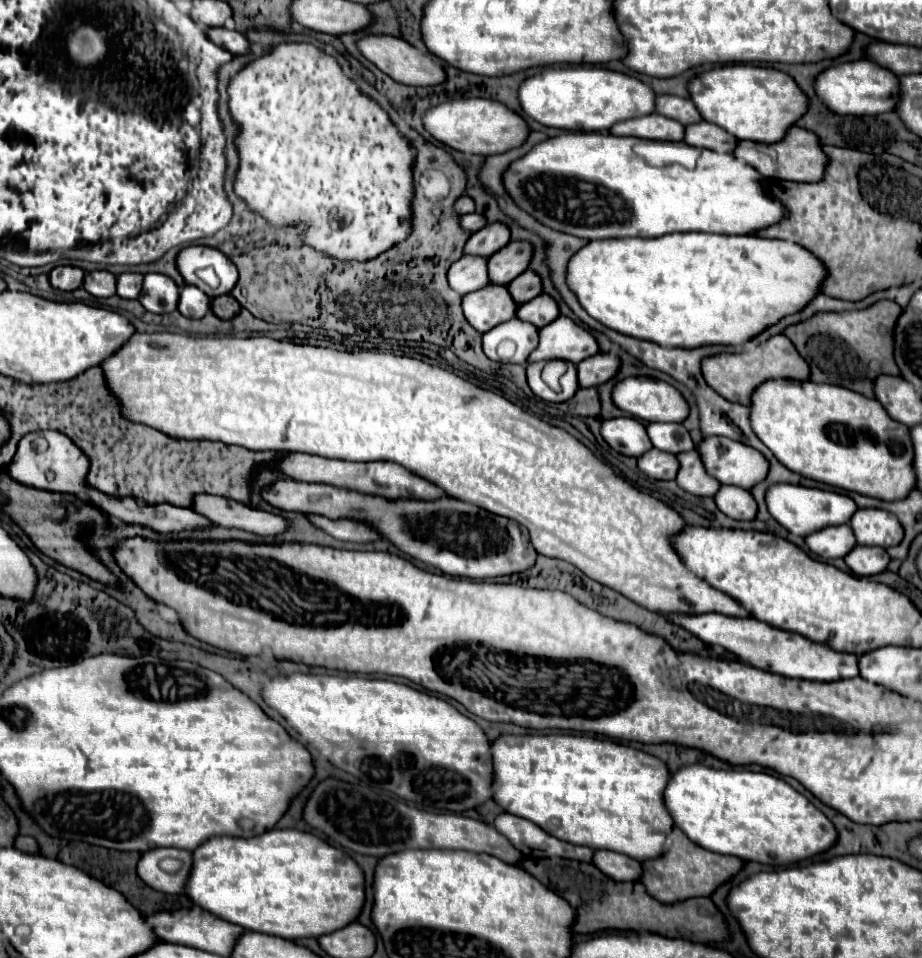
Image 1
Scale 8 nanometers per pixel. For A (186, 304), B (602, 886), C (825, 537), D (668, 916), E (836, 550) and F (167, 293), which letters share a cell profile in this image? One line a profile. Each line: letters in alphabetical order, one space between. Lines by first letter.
A
B D
C E
F

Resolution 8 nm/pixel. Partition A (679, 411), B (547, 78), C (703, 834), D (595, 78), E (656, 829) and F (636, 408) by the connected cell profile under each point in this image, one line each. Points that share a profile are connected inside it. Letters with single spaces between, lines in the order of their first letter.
A F
B D
C
E

